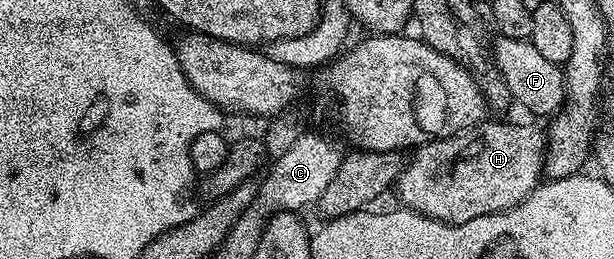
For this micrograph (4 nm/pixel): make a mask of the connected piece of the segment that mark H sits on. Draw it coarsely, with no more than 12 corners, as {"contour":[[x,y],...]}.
{"contour":[[490,120],[419,145],[394,185],[443,224],[508,212],[545,133]]}

